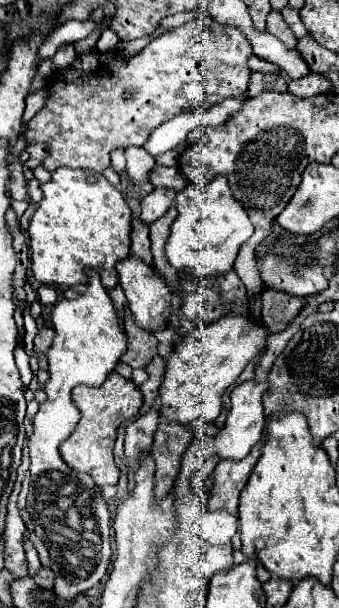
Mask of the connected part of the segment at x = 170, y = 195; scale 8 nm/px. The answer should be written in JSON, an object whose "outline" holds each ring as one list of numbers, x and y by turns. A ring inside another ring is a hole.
{"outline":[[155,187,153,193,147,193,141,199,141,219,149,225,155,219,163,217,167,209,173,205,175,193,177,193,175,189,167,189,167,187]]}

